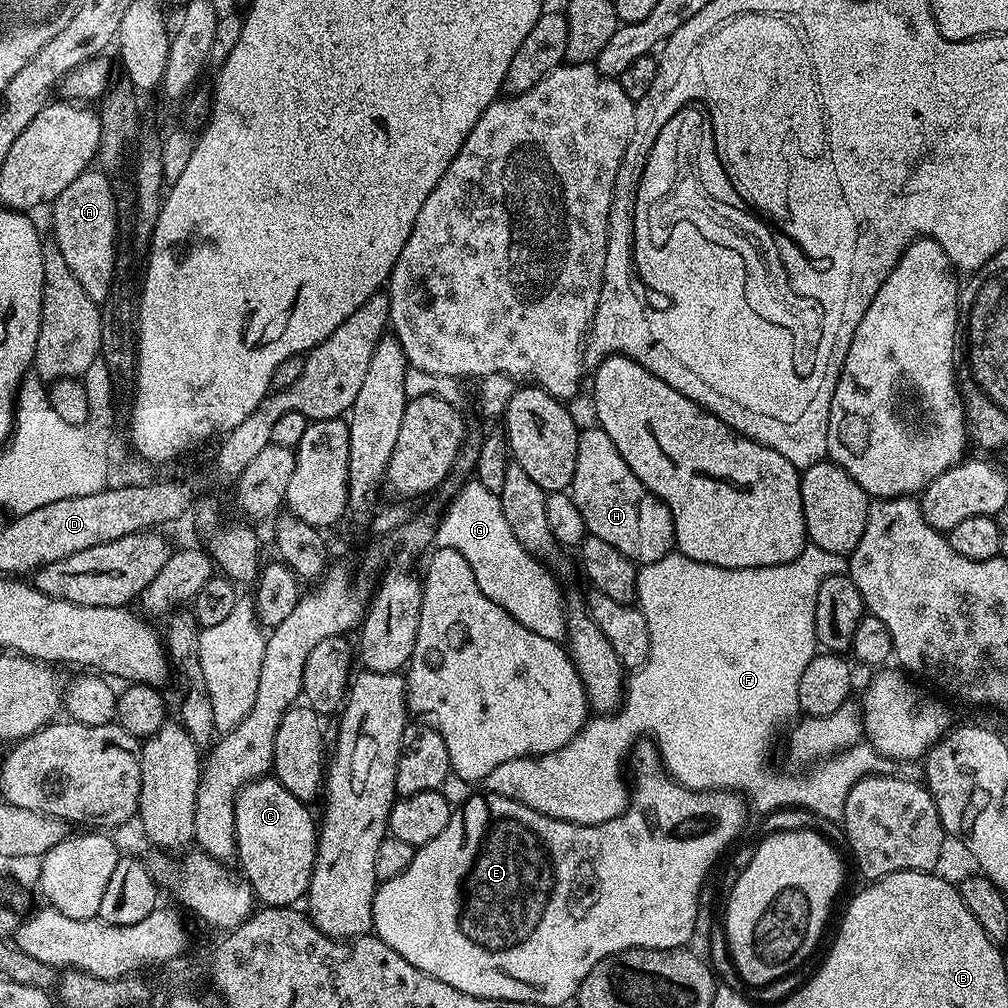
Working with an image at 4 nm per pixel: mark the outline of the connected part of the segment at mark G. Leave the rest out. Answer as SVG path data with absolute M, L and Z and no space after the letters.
M474 478L465 480L468 481L449 502L444 517L435 521L435 547L458 550L458 554L466 558L470 570L474 570L478 590L482 590L490 602L502 606L502 610L526 626L526 630L534 630L534 634L542 634L542 638L547 640L563 641L566 636L566 607L555 578L537 557L525 550L518 538L514 538L514 530L510 530L506 523L499 495L486 490L482 482Z

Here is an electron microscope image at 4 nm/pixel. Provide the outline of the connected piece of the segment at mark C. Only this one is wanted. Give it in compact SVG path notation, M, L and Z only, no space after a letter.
M275 778L254 780L236 796L234 826L239 871L261 905L287 908L299 905L308 895L318 839L318 824L312 821L308 808Z

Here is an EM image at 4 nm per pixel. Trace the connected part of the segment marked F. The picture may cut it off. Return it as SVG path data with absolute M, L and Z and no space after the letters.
M809 543L800 551L800 556L785 564L770 566L769 568L723 568L706 562L694 562L694 558L686 558L678 550L669 552L668 555L659 558L656 562L643 565L636 574L636 600L642 615L650 626L650 654L641 668L635 669L627 677L624 702L619 709L611 714L600 714L591 722L581 728L579 734L566 746L562 746L556 752L548 752L544 756L523 756L514 758L510 762L502 762L498 770L488 775L486 781L487 791L496 792L500 796L510 798L514 802L522 802L522 806L530 806L530 810L538 810L555 820L565 820L571 824L601 824L612 820L618 814L622 814L628 807L630 784L626 779L626 757L631 753L632 745L641 738L651 738L660 753L665 769L669 776L677 784L692 788L696 792L718 792L731 790L742 794L756 812L772 812L775 808L809 808L816 816L824 820L843 821L846 810L846 794L862 778L867 776L900 776L904 780L917 782L924 779L923 763L915 760L891 760L881 752L876 751L871 744L861 742L845 752L837 752L835 756L815 765L805 776L783 776L780 772L771 772L768 769L768 751L772 748L772 732L776 732L784 723L787 725L800 712L798 702L798 682L802 682L802 673L806 666L818 654L816 643L816 627L814 626L814 610L816 609L816 595L818 586L828 576L843 576L848 570L849 557L830 554L830 550L822 550L818 546Z

